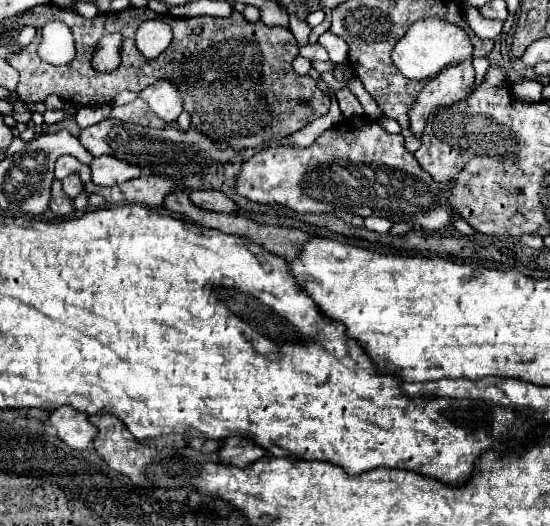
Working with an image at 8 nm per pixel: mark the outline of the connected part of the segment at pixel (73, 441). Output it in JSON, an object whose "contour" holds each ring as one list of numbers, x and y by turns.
{"contour":[[61,406,53,410,49,420,57,428,57,436,71,448,89,448,97,436,97,428,89,422,89,416,73,410,71,406]]}

